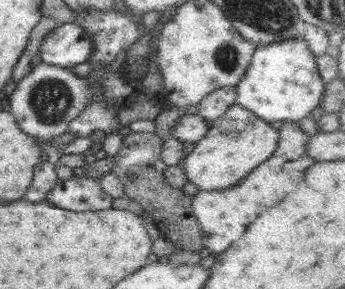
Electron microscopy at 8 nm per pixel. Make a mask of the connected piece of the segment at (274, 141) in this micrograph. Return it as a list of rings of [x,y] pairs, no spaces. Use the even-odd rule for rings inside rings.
[[[234,103],[228,110],[208,123],[209,130],[194,145],[194,149],[186,156],[183,174],[187,182],[196,184],[198,190],[224,190],[238,184],[243,177],[250,174],[258,165],[262,164],[277,149],[280,138],[279,130],[272,128],[268,121]]]

